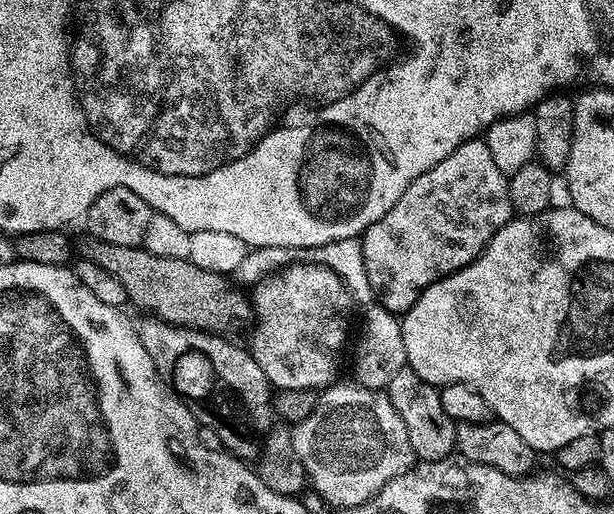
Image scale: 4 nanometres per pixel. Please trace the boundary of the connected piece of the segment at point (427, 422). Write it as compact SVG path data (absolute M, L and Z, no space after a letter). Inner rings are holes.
M403 368L392 376L384 393L390 399L392 408L400 412L404 428L408 428L408 444L415 459L435 462L441 458L451 457L455 453L458 441L456 423L448 416L448 412L444 412L444 404L440 404L439 387L420 380L420 376L416 376L414 370Z

